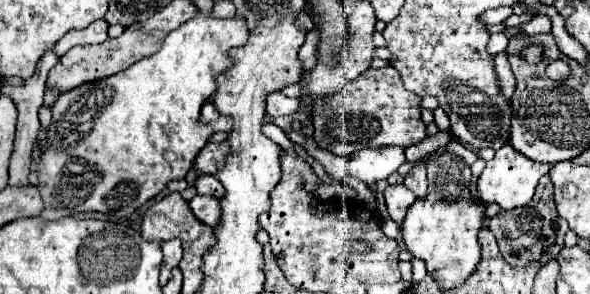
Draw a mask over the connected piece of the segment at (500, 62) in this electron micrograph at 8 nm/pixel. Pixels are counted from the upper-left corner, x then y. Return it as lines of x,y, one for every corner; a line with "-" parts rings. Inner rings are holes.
499,53
495,57
495,73
497,73
503,95
509,99
513,95
513,91
515,91
515,75
513,75
511,65
507,61
507,53

